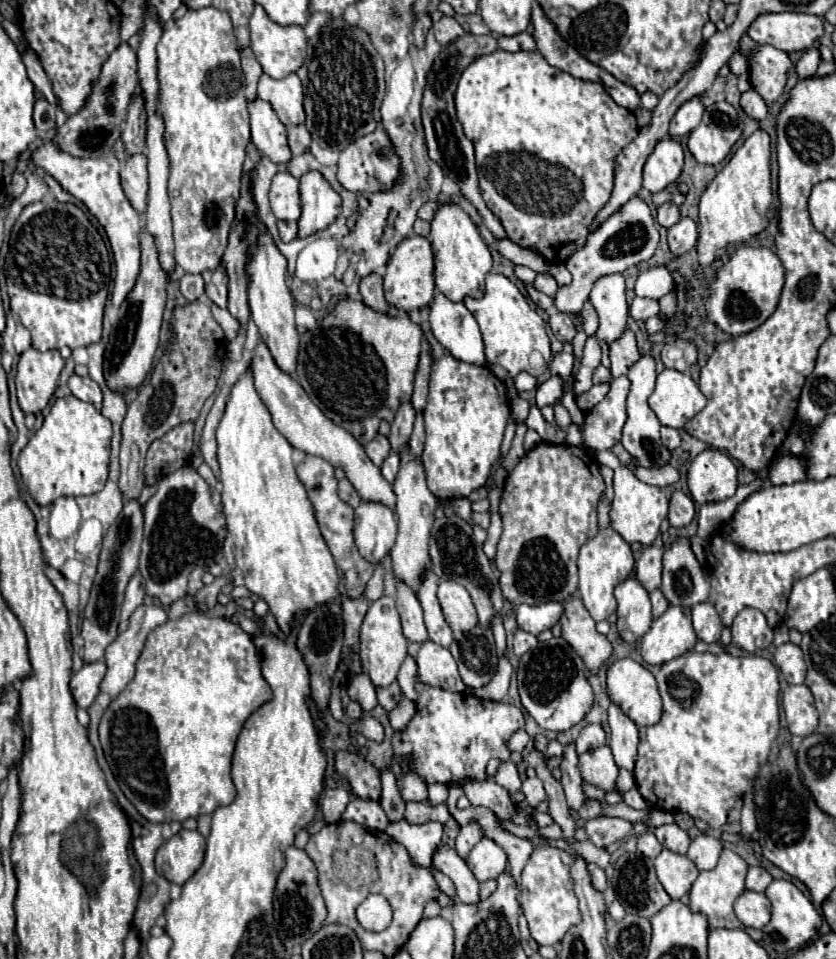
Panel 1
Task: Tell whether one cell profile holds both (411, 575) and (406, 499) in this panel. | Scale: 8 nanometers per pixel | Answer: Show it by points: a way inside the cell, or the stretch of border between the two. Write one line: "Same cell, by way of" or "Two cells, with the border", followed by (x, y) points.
Same cell, by way of (413, 537)

